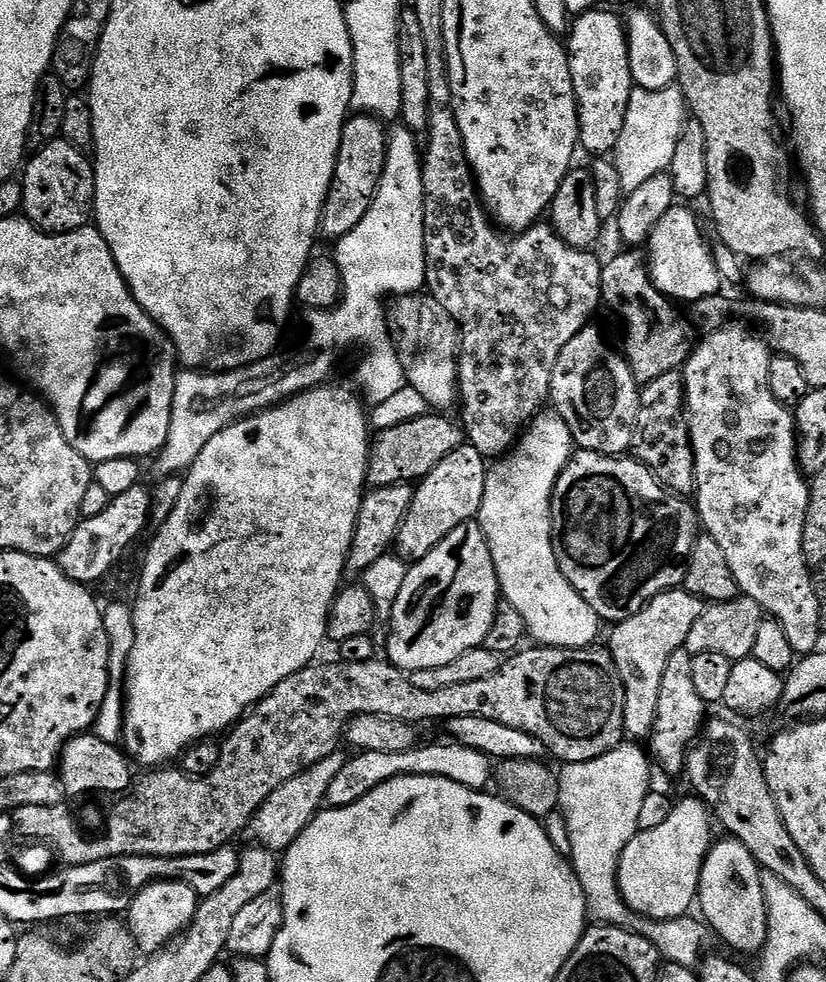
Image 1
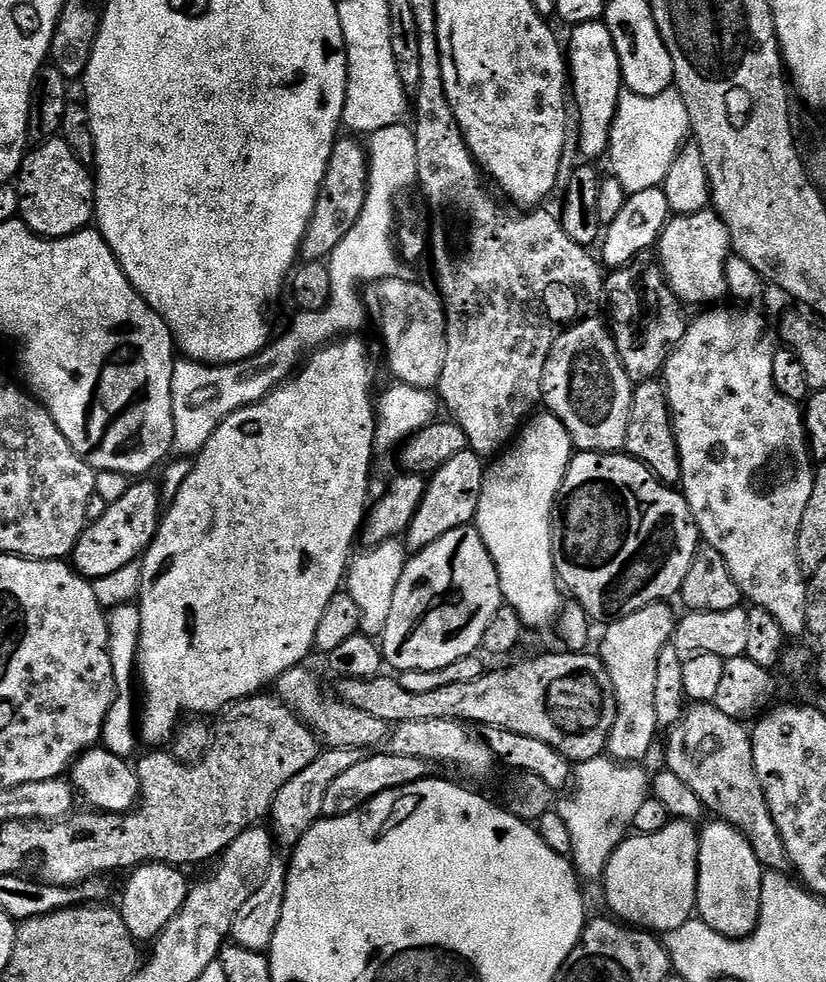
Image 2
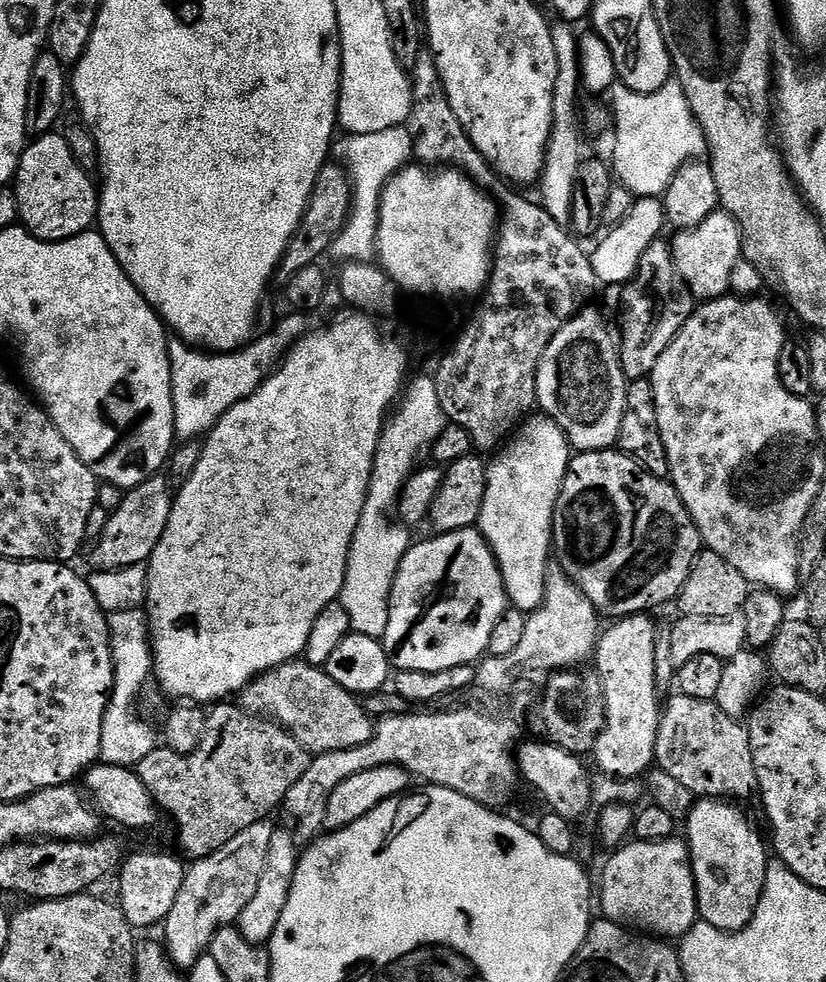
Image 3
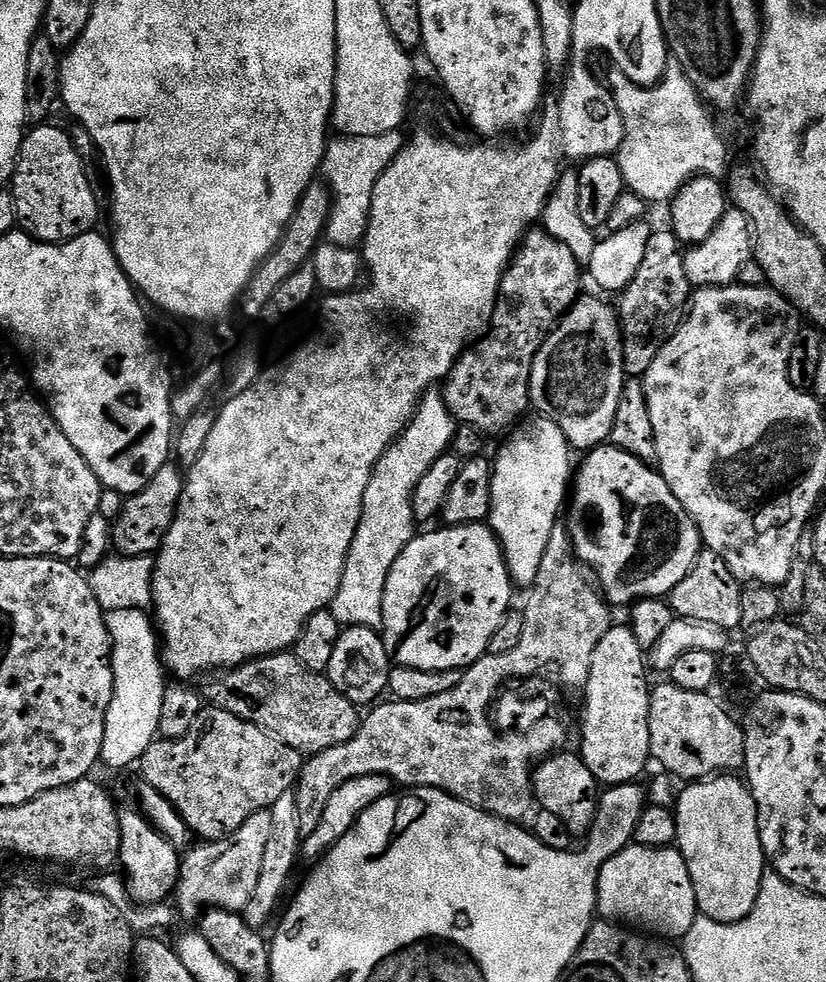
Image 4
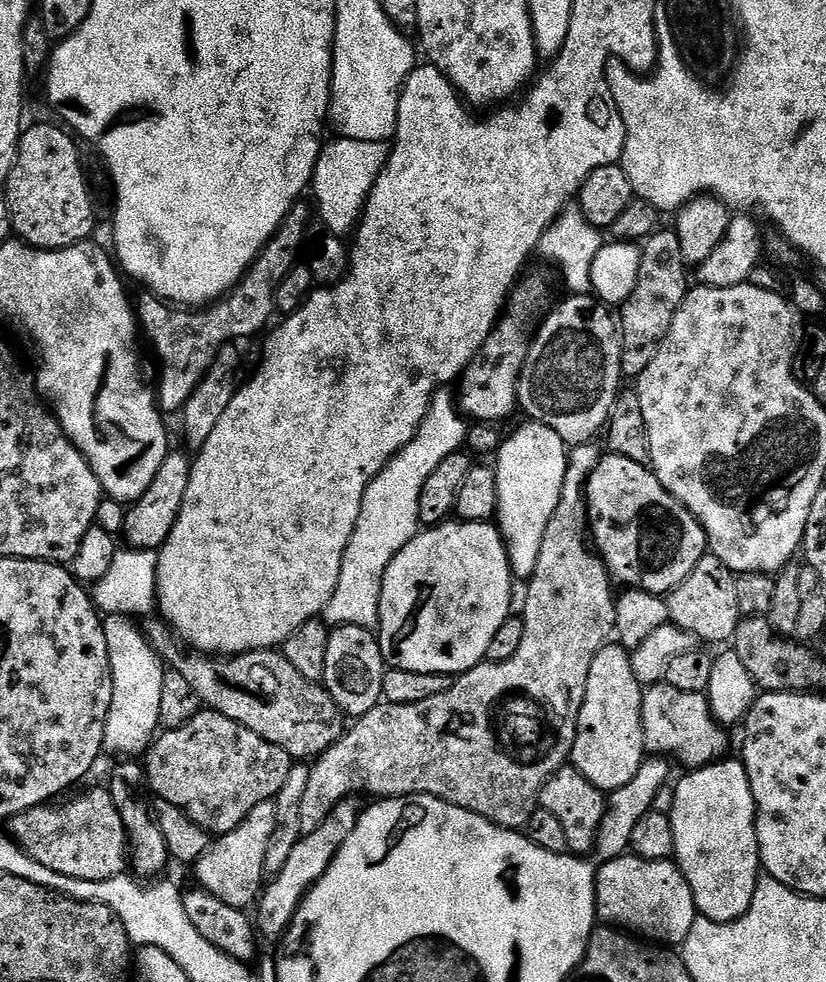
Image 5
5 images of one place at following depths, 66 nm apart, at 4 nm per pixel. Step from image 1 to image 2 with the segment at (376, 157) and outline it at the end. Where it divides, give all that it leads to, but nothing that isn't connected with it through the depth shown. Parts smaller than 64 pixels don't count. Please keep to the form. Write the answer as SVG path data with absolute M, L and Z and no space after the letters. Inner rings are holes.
M344 134L339 137L330 154L330 162L326 170L326 178L320 187L318 202L314 206L314 214L310 218L310 226L306 226L306 234L302 238L299 259L305 264L327 261L332 255L334 246L350 234L354 222L362 214L362 206L366 206L368 193L368 149L359 139Z

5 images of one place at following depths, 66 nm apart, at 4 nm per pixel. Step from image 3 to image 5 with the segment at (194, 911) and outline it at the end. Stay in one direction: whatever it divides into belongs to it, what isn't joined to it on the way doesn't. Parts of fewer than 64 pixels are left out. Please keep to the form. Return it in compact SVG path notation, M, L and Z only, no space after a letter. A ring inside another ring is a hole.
M267 800L254 806L254 810L246 814L246 818L237 828L230 830L225 836L213 839L206 854L202 854L202 858L196 861L195 883L214 894L214 898L222 898L222 902L235 908L247 909L255 905L266 884L266 850L270 847L270 838L274 835L277 822L278 810L273 801Z

